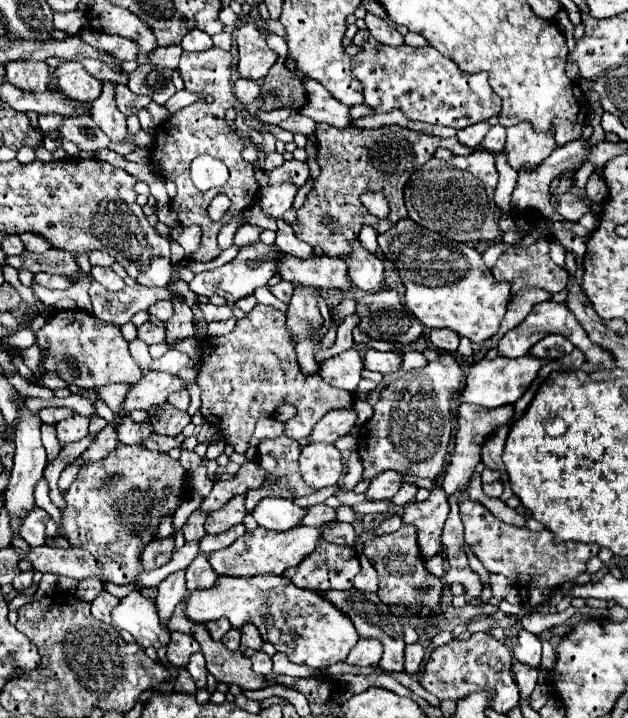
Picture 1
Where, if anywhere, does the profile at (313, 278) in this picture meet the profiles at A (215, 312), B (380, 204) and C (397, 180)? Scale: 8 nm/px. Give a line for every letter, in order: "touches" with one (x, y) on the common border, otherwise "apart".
A: apart
B: apart
C: touches (332, 255)

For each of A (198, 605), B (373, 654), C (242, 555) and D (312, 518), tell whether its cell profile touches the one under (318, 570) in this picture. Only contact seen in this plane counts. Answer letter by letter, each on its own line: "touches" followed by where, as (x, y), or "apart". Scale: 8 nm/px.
A: touches (299, 586)
B: apart
C: touches (303, 558)
D: apart

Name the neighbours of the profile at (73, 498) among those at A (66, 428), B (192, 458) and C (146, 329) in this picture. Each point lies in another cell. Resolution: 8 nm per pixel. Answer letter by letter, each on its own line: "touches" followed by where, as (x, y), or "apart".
A: apart
B: touches (183, 465)
C: apart

